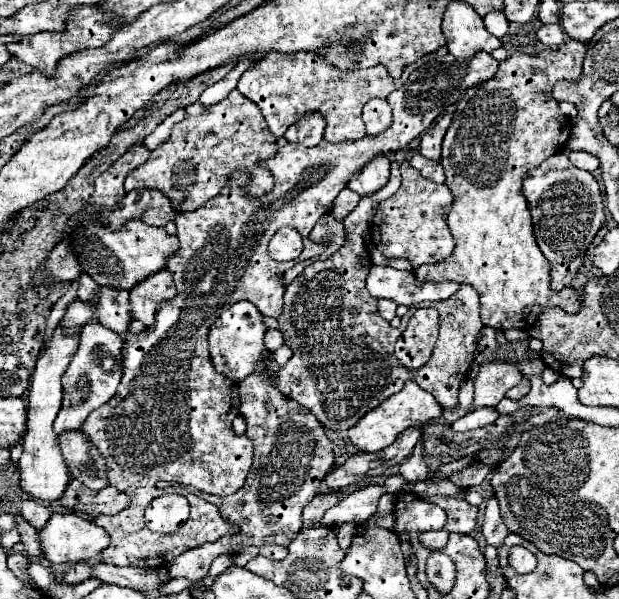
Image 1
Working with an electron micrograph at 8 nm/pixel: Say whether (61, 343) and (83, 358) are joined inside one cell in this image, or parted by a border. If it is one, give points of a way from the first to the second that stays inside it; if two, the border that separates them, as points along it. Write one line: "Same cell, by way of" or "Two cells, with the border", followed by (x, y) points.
Two cells, with the border (54, 432), (53, 424), (62, 408), (63, 401), (61, 378), (68, 368), (72, 355), (77, 351), (80, 332)

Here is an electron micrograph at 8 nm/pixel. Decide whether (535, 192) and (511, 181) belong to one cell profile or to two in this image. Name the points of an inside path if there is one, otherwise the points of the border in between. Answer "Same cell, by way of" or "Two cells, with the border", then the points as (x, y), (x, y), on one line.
Two cells, with the border (565, 148), (558, 151), (555, 155), (548, 157), (539, 167), (528, 171), (523, 180), (523, 192), (528, 202), (534, 237), (539, 247)

